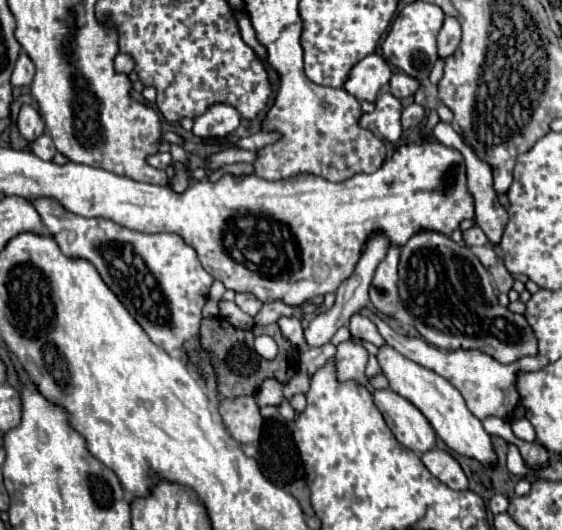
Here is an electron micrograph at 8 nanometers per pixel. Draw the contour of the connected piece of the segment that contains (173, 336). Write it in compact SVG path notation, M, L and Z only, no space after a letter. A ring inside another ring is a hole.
M37 197L33 205L45 223L45 233L57 241L67 257L87 259L95 265L101 279L155 345L175 355L181 351L183 343L199 333L201 309L207 301L213 277L203 269L195 249L189 247L181 235L147 235L125 229L103 217L85 219L49 197Z

